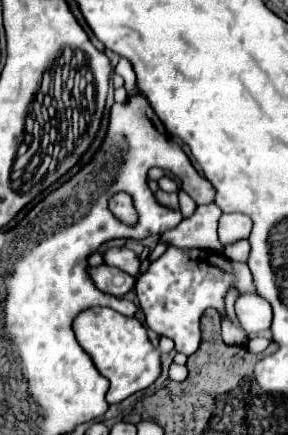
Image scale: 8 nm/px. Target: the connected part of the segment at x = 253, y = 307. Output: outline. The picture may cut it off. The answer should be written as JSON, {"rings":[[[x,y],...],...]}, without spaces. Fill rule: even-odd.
{"rings":[[[241,294],[235,302],[235,312],[249,336],[271,328],[271,304],[259,294]]]}

